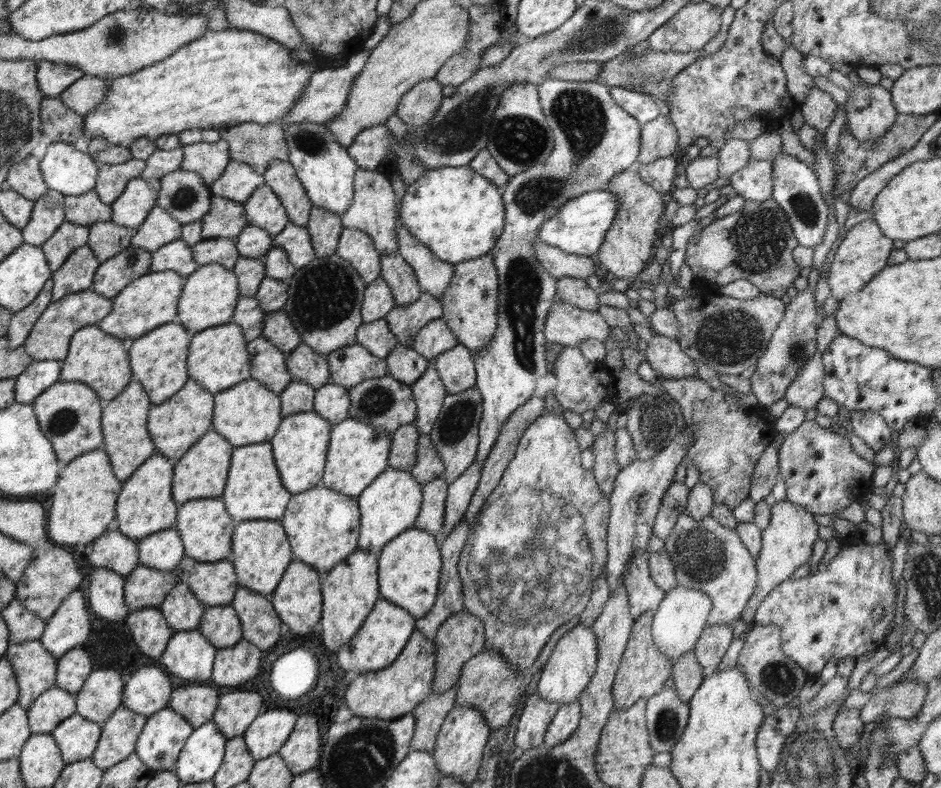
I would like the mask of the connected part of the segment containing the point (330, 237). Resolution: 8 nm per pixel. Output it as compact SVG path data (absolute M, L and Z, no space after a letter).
M313 208L310 212L307 231L309 232L315 256L334 255L343 226L341 217L322 208Z

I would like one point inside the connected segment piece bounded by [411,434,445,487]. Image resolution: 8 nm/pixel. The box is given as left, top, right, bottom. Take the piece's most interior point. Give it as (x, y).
(429, 466)

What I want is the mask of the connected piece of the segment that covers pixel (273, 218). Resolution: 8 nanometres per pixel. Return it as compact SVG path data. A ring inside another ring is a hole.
M266 183L258 186L244 203L248 223L259 226L275 236L290 223L280 199Z

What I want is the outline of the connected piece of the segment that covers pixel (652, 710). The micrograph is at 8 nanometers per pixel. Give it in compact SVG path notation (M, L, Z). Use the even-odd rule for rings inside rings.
M662 690L647 700L646 724L652 750L672 752L679 741L689 717L689 704L678 697L676 690Z

